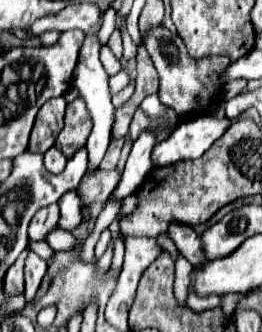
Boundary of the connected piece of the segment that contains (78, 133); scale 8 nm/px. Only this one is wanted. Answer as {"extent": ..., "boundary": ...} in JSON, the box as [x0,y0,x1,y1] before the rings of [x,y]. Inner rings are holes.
{"extent":[55,99,91,157],"boundary":[[[83,99],[71,101],[67,103],[65,111],[65,127],[59,133],[55,145],[59,145],[59,149],[63,149],[67,157],[71,157],[75,149],[85,145],[89,131],[91,131],[91,117],[87,113],[87,107],[83,105]]]}

